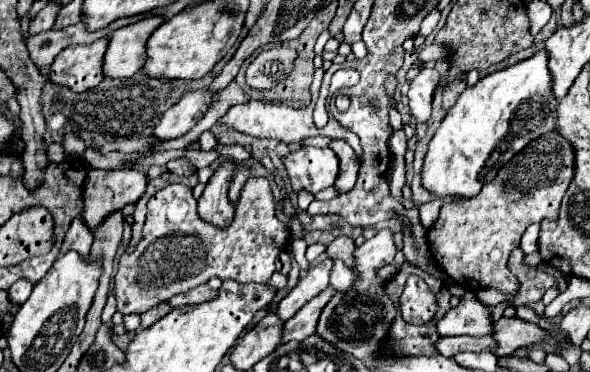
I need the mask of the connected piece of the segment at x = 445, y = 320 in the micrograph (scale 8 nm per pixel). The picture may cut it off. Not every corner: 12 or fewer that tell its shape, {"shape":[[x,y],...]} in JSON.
{"shape":[[473,290],[439,322],[441,336],[493,336],[491,306]]}

